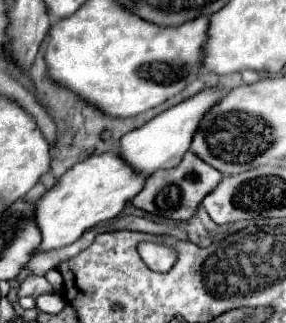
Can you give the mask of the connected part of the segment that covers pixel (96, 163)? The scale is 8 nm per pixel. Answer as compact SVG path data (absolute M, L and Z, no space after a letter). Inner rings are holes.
M115 152L95 154L75 164L37 200L35 222L41 232L41 244L37 252L51 252L73 244L85 230L103 220L115 218L127 200L131 200L145 184L145 178L135 174Z

